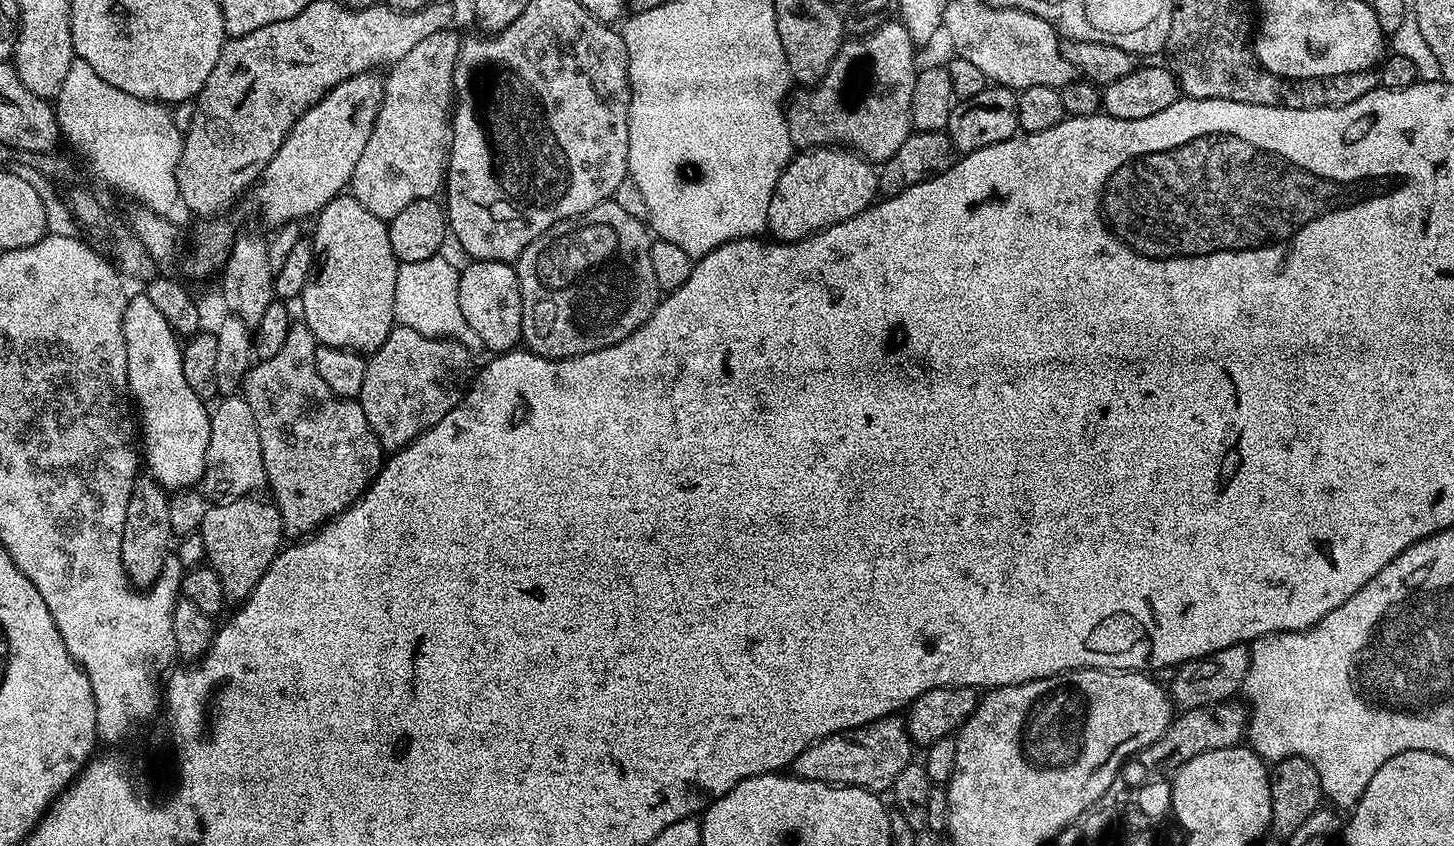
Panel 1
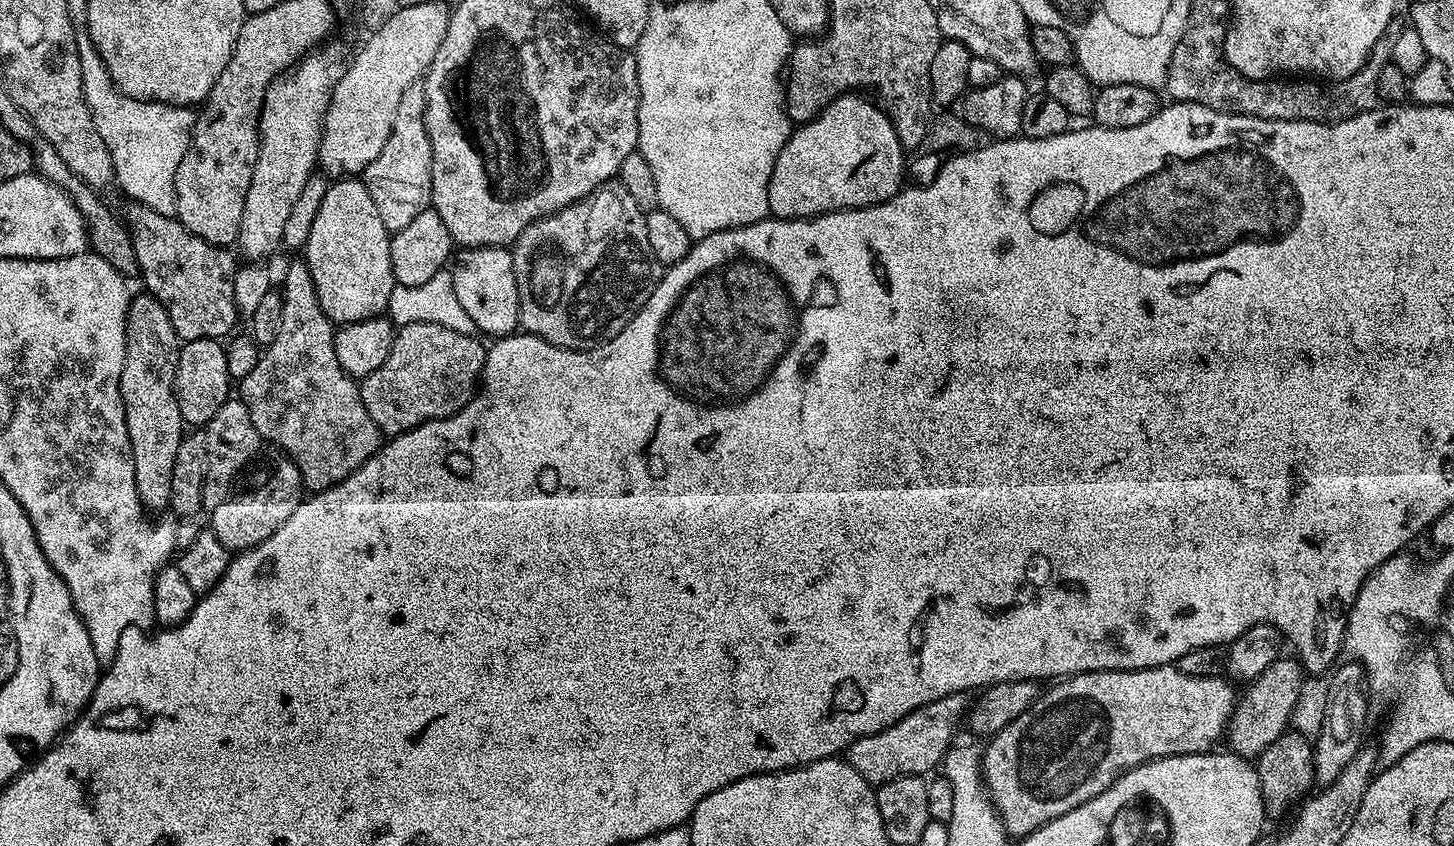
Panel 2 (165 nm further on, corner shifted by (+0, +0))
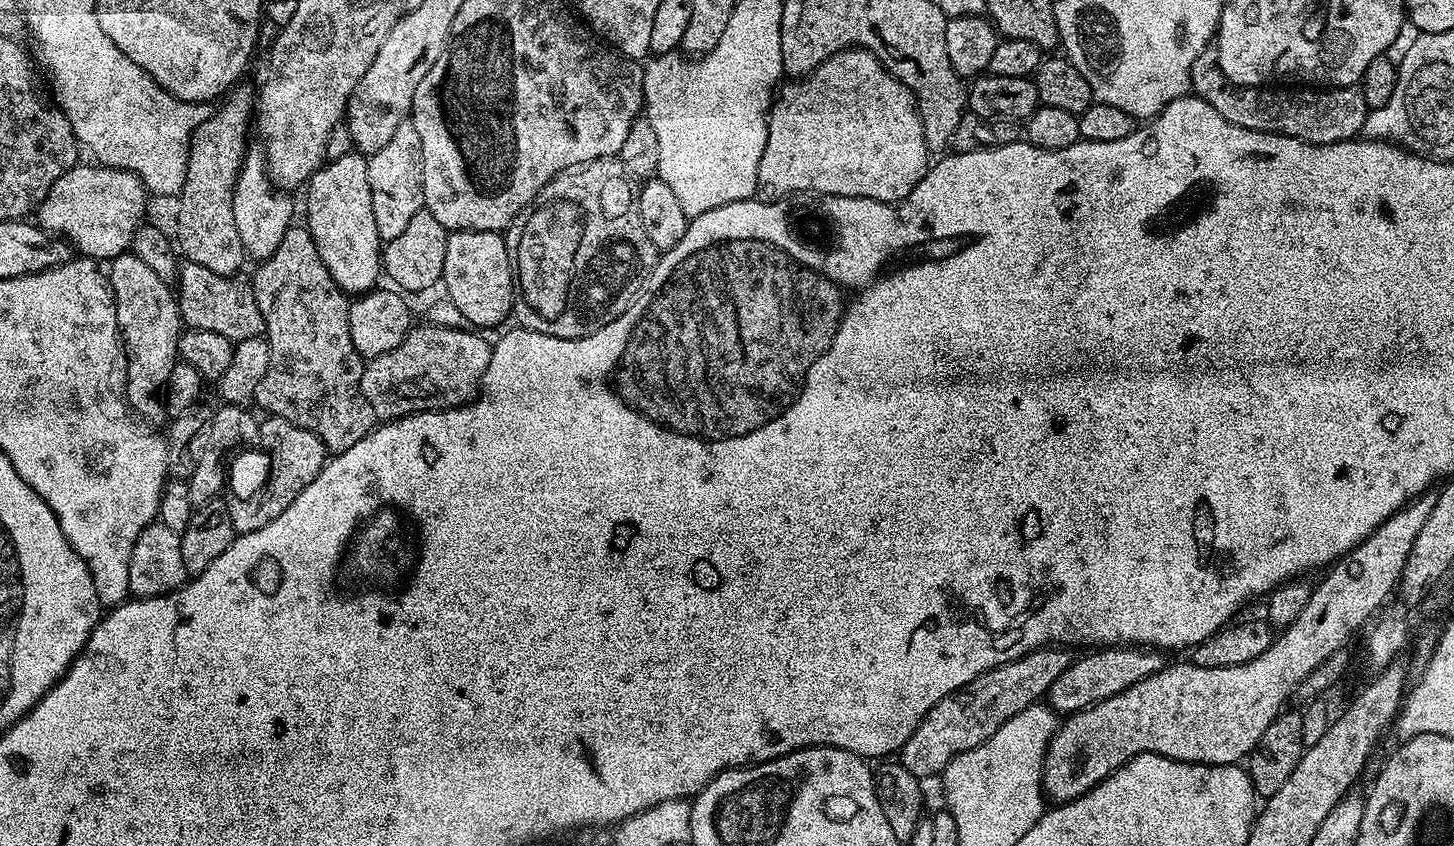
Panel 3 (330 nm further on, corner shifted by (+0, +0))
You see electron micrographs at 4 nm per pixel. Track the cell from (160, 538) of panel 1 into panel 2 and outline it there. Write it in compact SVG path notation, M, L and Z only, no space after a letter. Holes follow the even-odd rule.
M147 294L133 295L129 299L126 314L126 358L122 362L120 393L126 414L126 430L130 434L130 450L134 458L134 482L138 486L138 498L149 513L163 513L170 505L174 458L178 458L178 446L186 435L186 425L178 410L178 398L174 394L174 374L178 370L181 343L170 322L170 314L166 314L162 302Z

